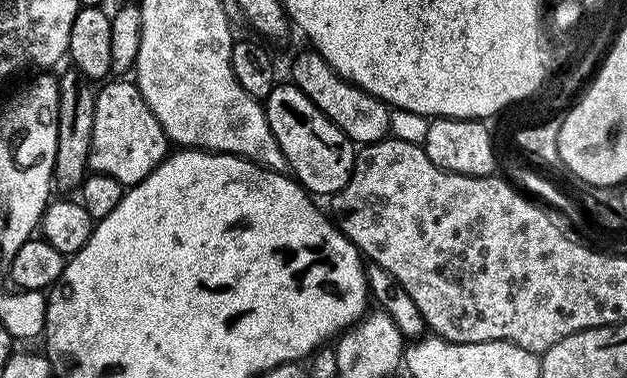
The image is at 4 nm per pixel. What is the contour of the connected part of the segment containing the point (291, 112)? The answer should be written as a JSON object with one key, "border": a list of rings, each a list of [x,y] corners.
{"border":[[[278,84],[263,100],[267,124],[279,144],[283,148],[283,156],[287,156],[287,164],[292,177],[300,182],[310,195],[325,194],[332,196],[338,194],[347,184],[353,171],[355,157],[355,144],[303,92],[298,86],[292,84]]]}

